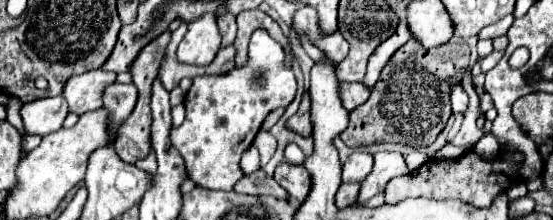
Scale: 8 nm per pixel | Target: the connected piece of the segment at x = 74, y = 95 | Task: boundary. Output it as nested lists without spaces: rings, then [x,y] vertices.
[[[86,71],[82,75],[70,77],[64,87],[64,99],[70,105],[70,111],[82,115],[84,111],[96,111],[102,107],[104,89],[116,81],[116,73],[110,71]]]

